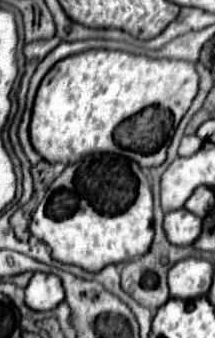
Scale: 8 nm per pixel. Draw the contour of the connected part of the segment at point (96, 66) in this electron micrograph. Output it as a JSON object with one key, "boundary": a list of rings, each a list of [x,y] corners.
{"boundary":[[[93,49],[93,51],[83,51],[71,57],[61,59],[41,81],[37,95],[35,95],[35,107],[31,113],[31,125],[29,125],[29,135],[31,135],[31,145],[33,149],[49,163],[77,163],[85,155],[93,153],[115,153],[135,161],[141,168],[153,168],[161,165],[163,159],[167,157],[168,144],[165,147],[153,147],[155,152],[145,155],[145,153],[135,153],[121,149],[113,141],[113,131],[115,127],[129,119],[131,115],[143,111],[149,105],[161,105],[167,107],[173,113],[175,123],[185,115],[189,109],[193,97],[197,95],[197,85],[199,85],[199,75],[195,73],[193,63],[189,61],[177,61],[177,59],[149,59],[145,55],[133,55],[125,51],[105,51],[105,49]]]}

